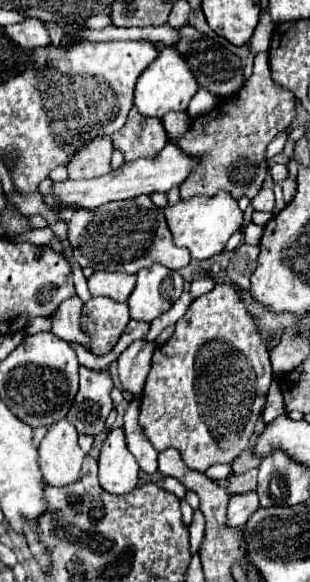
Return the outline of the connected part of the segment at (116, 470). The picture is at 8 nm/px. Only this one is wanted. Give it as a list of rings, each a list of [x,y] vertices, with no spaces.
[[[111,429],[99,457],[101,487],[113,495],[127,495],[137,487],[139,465],[125,445],[123,429]]]

